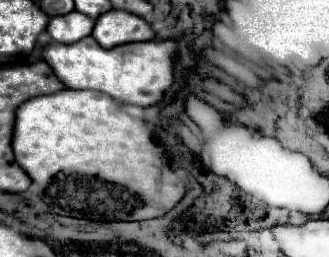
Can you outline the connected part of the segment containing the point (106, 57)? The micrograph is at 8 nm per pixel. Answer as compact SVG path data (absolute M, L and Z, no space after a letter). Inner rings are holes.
M87 36L83 42L71 46L49 44L43 48L43 60L51 66L55 76L67 86L77 90L97 90L109 94L113 100L135 106L151 106L161 100L163 92L173 82L173 56L175 42L131 42L115 48L101 48Z

